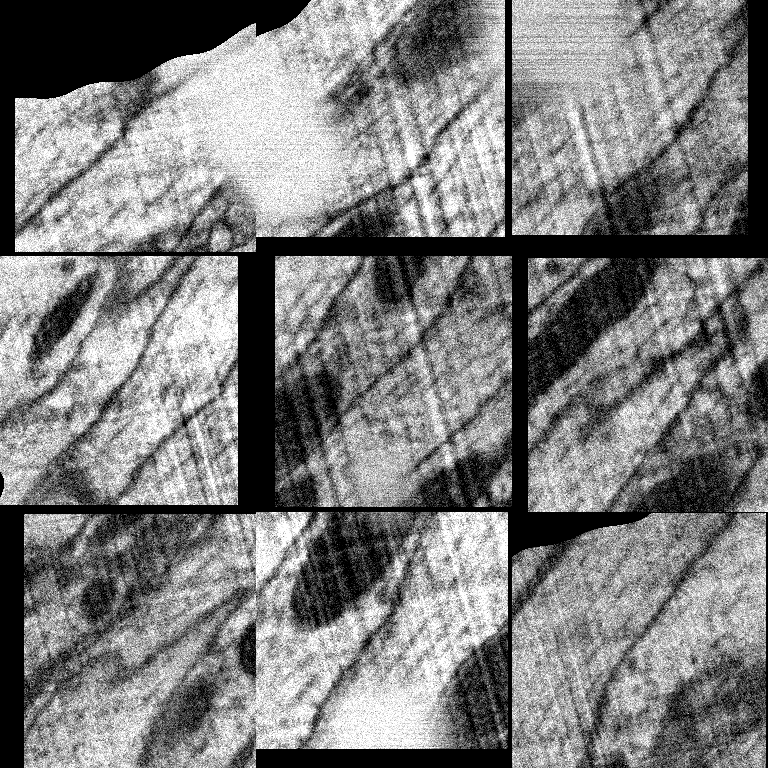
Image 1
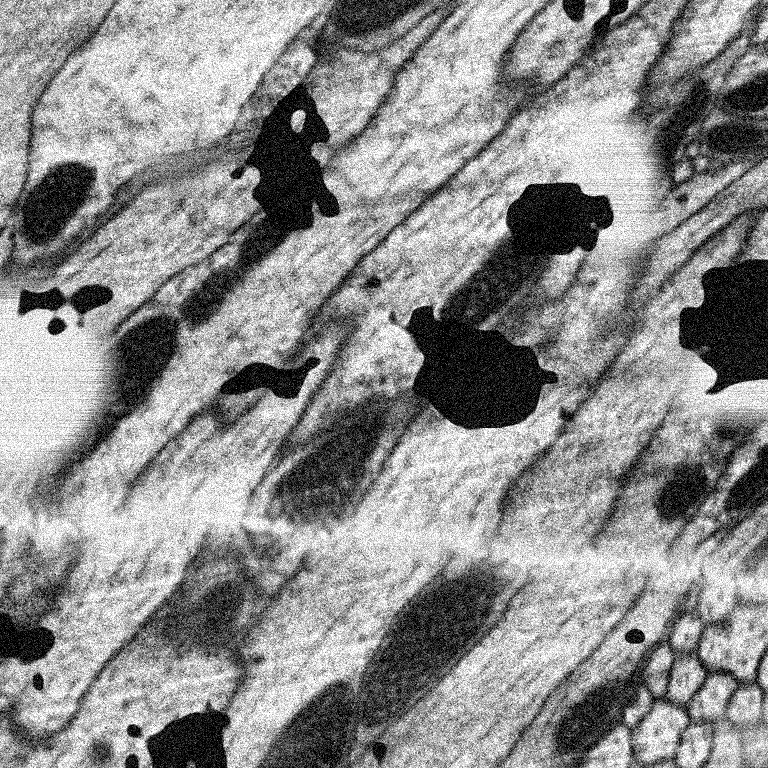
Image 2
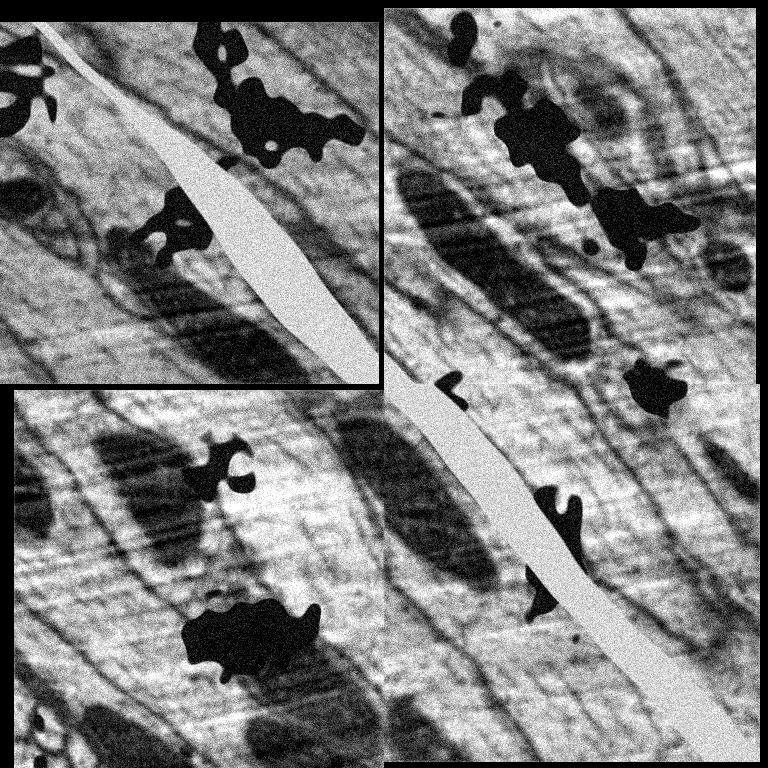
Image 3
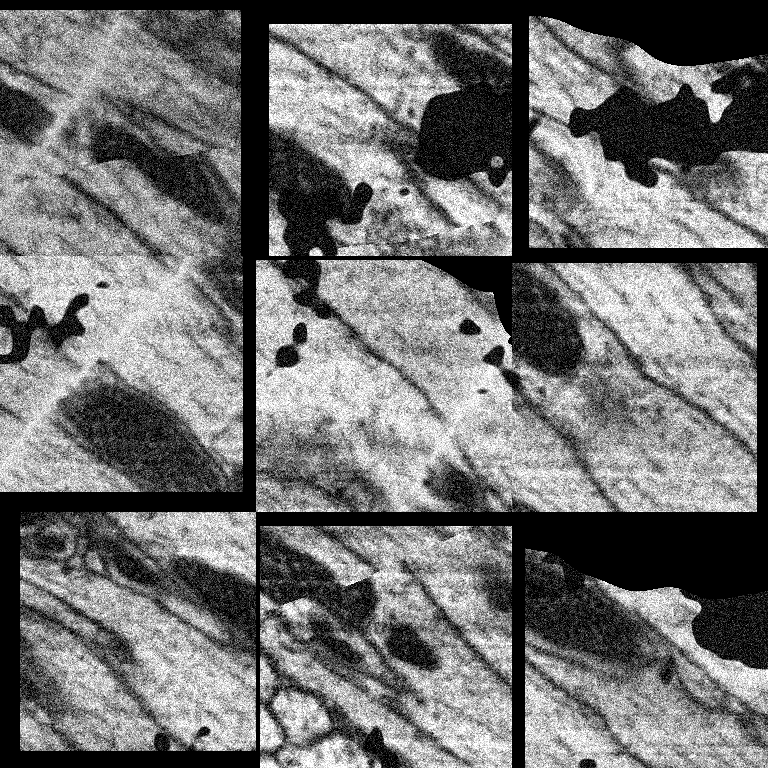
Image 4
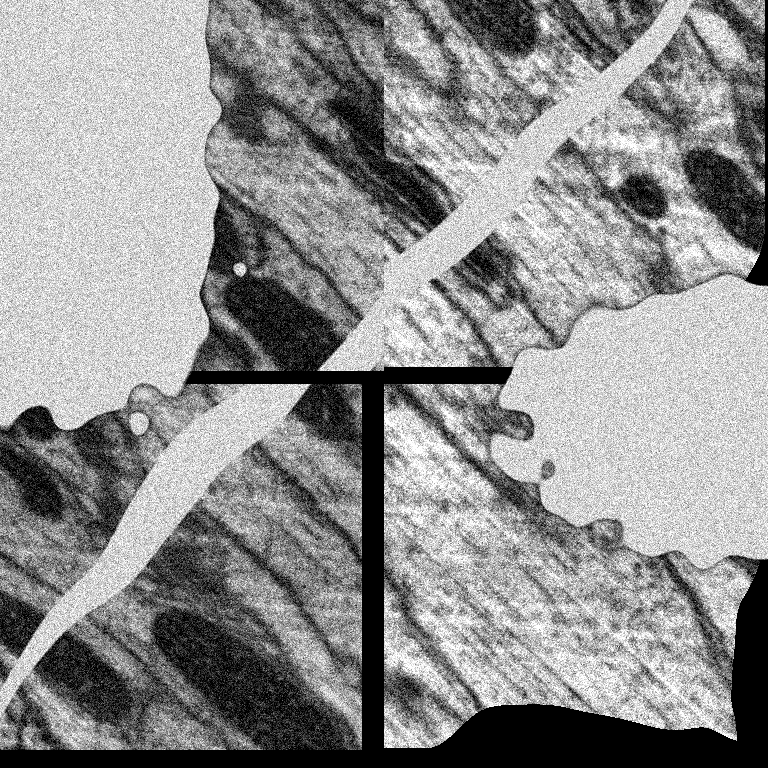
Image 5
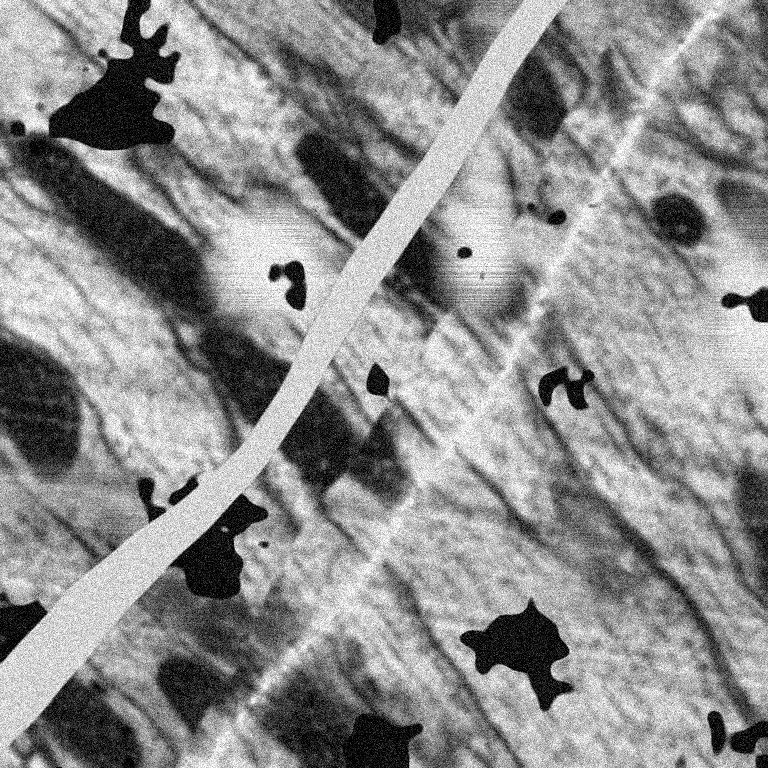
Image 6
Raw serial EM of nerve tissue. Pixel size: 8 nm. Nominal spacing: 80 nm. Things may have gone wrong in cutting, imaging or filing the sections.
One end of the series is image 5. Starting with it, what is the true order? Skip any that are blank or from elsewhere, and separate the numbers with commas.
5, 6, 3, 1, 4, 2

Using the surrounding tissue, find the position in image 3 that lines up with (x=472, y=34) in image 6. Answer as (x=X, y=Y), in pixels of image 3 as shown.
(x=564, y=60)

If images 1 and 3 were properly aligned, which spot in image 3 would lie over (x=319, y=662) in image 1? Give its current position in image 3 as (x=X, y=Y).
(x=483, y=629)

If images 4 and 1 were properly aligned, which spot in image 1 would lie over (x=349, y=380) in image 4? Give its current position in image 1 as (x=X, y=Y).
(x=672, y=651)

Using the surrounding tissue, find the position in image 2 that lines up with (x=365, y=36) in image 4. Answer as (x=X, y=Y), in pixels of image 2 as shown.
(x=395, y=161)

